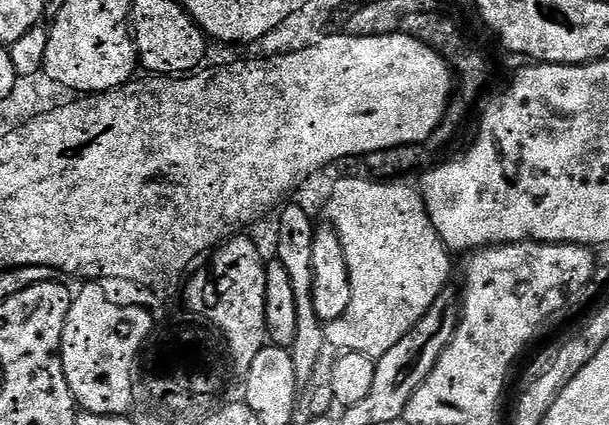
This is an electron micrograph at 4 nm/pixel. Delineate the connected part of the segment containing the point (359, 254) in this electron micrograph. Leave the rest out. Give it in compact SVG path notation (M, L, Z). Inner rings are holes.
M365 179L340 181L331 190L330 201L326 204L326 212L330 215L329 223L338 232L344 246L352 299L348 302L348 310L344 310L340 318L329 321L325 329L326 342L331 349L338 348L339 353L368 354L368 358L376 362L381 356L388 354L388 350L392 350L392 346L396 346L396 342L400 342L400 338L404 338L404 334L408 334L424 314L428 314L432 302L436 302L436 298L451 283L452 256L440 234L436 234L426 213L422 193L417 187L409 188L406 184L398 184L402 182Z

